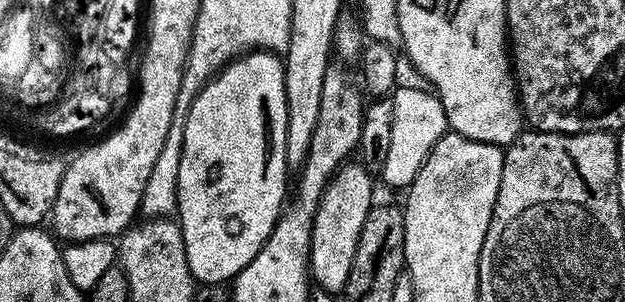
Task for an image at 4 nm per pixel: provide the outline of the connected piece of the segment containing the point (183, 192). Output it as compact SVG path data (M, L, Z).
M253 50L248 54L232 60L214 78L201 89L192 108L189 109L188 120L185 121L183 152L180 157L180 168L177 170L176 197L177 222L179 232L185 245L189 269L196 284L226 284L234 280L257 257L263 248L264 241L271 236L275 222L279 220L281 208L284 206L283 194L287 191L287 175L289 168L285 157L285 125L287 124L287 106L285 105L285 85L283 84L283 59L268 50Z

